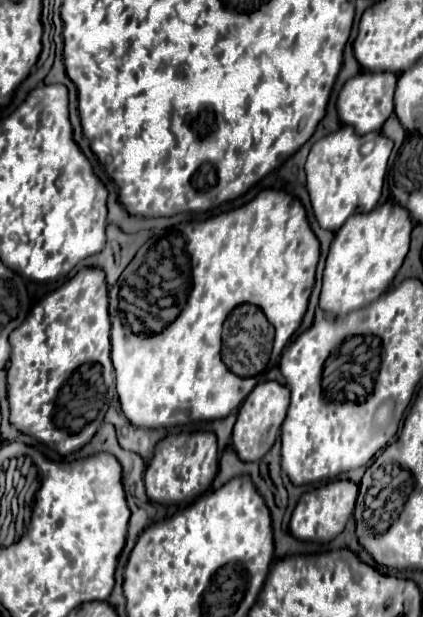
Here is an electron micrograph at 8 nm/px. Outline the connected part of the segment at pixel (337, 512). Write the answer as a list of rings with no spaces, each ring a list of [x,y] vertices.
[[[329,479],[329,481],[321,483],[319,487],[303,493],[293,515],[291,515],[291,521],[289,521],[291,533],[297,539],[307,539],[307,541],[329,541],[329,539],[333,539],[337,533],[343,531],[347,519],[353,513],[357,491],[359,491],[357,485],[349,479]]]

